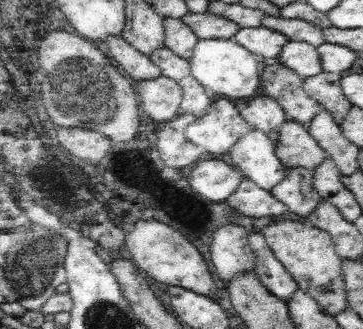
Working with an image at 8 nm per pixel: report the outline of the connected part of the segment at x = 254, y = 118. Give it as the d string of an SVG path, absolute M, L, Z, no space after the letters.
M259 91L239 112L251 130L262 130L276 144L280 137L280 126L286 122L283 108L265 93Z

